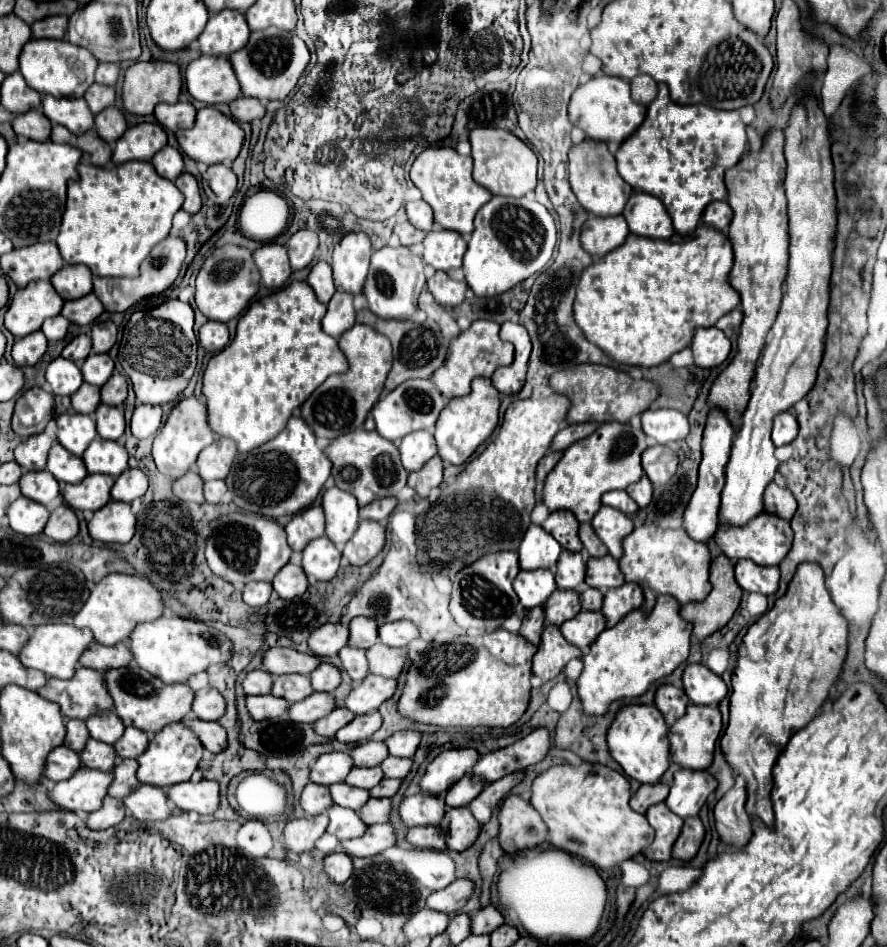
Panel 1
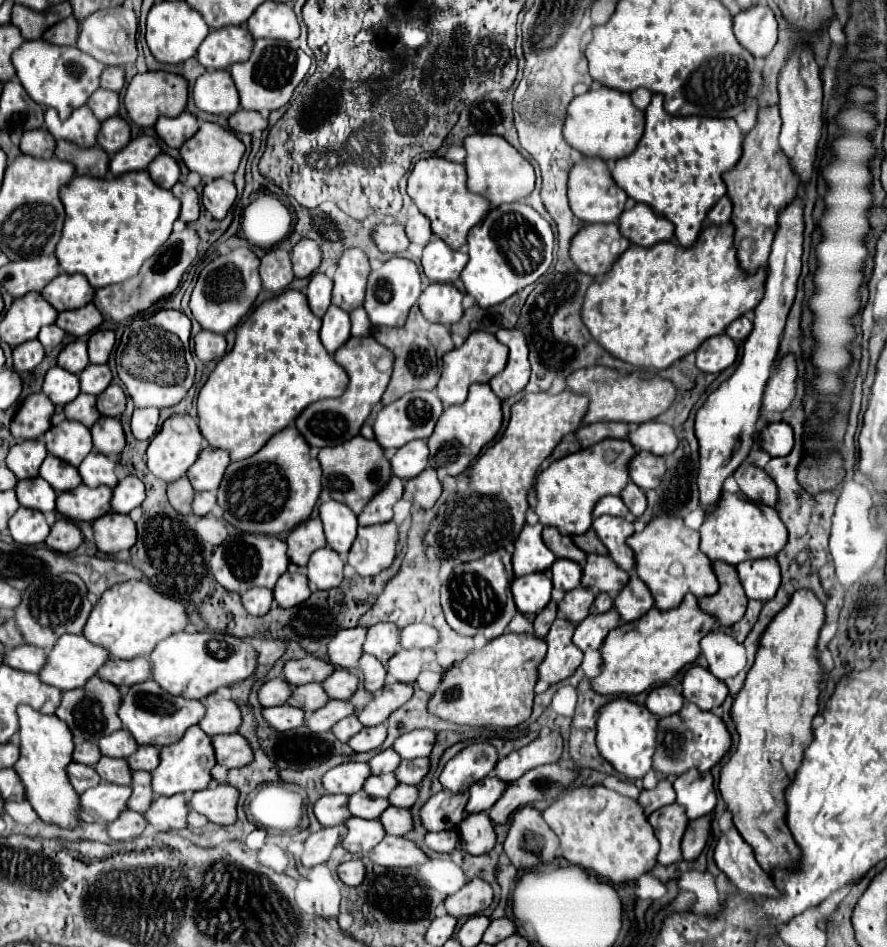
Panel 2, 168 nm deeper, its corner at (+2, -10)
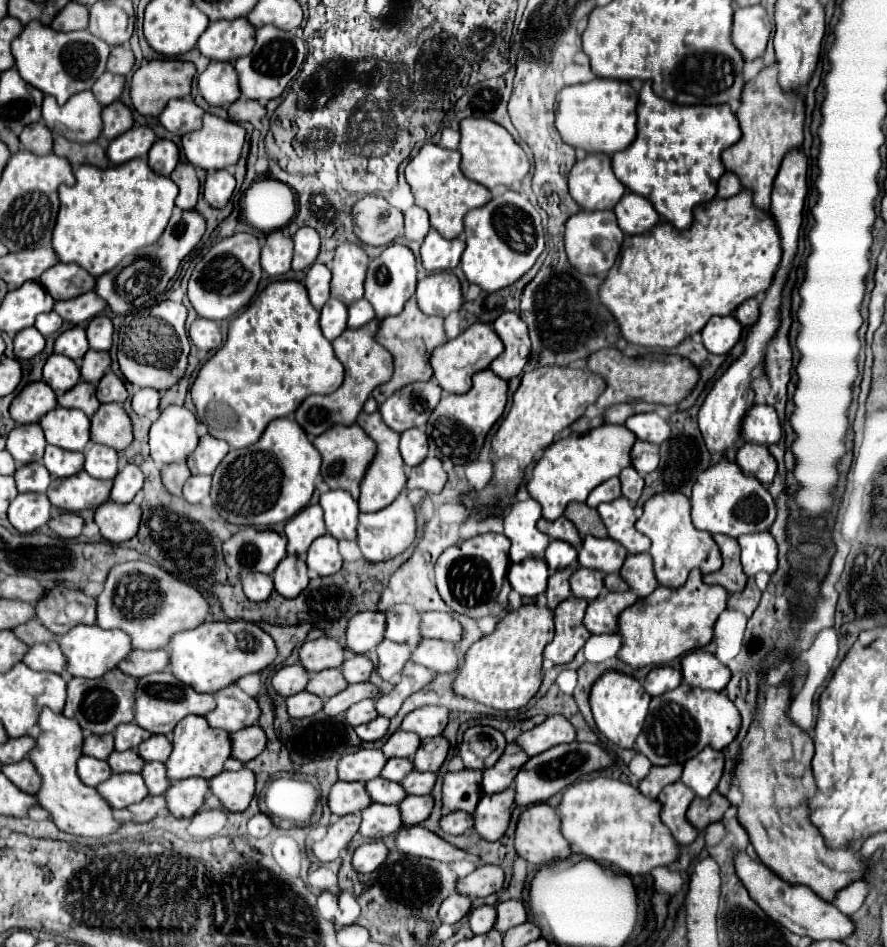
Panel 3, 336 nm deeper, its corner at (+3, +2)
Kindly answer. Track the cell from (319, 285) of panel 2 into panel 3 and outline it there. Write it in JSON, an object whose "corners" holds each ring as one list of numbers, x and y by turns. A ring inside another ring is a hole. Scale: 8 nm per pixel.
{"corners":[[315,263,305,277,305,287,309,291,309,299,317,311,331,297,329,295,329,281,331,281,331,271,321,263]]}

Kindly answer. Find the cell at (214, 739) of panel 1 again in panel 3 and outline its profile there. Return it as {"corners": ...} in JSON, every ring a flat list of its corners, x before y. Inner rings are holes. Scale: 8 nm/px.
{"corners":[[259,725,245,727,237,733,231,733,229,737,231,737,231,757,243,763,257,757,265,749,265,743,267,743,265,731]]}

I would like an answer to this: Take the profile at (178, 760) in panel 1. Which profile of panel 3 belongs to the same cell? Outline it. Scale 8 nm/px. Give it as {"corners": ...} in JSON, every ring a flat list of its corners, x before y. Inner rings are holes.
{"corners":[[189,715,183,721,179,721,177,727,173,729,173,733,169,735,169,739,173,743,173,751,171,751,169,759,165,761,169,783,175,783,175,781,187,779,187,777,211,779,223,771,223,763,231,757,229,733,223,729,209,727,205,717,199,717,199,715]]}

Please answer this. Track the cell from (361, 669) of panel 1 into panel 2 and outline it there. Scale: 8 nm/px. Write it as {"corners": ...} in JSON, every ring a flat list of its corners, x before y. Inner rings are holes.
{"corners":[[362,655,360,659,360,669,364,673,364,687,374,695,378,691,382,691,384,683,386,683,386,667,372,655]]}

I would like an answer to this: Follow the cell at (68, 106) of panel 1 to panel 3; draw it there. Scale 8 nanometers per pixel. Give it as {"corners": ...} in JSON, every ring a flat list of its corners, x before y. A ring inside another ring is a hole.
{"corners":[[91,91,69,97,65,105,57,105,55,97,43,101,43,121,55,133,75,143,91,143,101,133,101,105]]}

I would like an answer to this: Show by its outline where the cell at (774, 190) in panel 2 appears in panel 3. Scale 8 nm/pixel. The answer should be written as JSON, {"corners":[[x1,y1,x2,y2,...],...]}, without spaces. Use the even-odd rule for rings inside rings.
{"corners":[[777,65,761,69,759,75,743,87,741,107,737,111,743,137,735,145,725,149,721,153,721,159,725,169,739,177,743,189,753,193,753,205,761,211,769,211,773,179,777,177,783,157,803,145,803,109,805,105,801,95,785,97,785,93,781,91,777,83]]}

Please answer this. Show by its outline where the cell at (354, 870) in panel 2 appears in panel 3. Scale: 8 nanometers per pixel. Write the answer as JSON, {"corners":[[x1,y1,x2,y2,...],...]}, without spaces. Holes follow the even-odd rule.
{"corners":[[381,841,363,843,353,853,353,869,357,873,373,873,387,857,387,847]]}

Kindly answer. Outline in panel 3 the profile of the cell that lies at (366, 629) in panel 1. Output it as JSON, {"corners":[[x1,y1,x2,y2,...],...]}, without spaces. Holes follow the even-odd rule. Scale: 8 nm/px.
{"corners":[[395,605,385,611,385,639,415,647,421,641,421,615,411,605]]}

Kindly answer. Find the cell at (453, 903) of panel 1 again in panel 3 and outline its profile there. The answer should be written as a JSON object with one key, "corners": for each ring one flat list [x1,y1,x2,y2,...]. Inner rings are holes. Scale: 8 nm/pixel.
{"corners":[[483,865,471,875,457,881,457,893,467,897,487,897,503,887,503,869,497,865]]}

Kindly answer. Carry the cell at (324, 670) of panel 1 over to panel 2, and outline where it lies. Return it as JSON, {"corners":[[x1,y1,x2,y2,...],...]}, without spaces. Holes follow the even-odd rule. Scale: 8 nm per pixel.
{"corners":[[336,669,322,685,332,699,350,699,358,689,358,677,350,671]]}

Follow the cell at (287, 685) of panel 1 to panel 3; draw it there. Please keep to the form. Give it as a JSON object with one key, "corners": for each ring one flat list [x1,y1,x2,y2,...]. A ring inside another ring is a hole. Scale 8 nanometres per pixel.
{"corners":[[323,669,321,673,313,673,307,681,305,691,321,697,321,699,329,699,333,695,337,695,339,691,343,691,347,687,347,681,343,679,339,669]]}

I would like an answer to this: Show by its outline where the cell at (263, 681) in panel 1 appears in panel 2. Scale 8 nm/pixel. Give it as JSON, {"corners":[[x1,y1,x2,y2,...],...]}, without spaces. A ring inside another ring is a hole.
{"corners":[[272,679,268,683,264,683,258,691,258,699,264,707,276,707,276,705,284,705,288,701,288,697,292,695,292,687,282,679]]}

